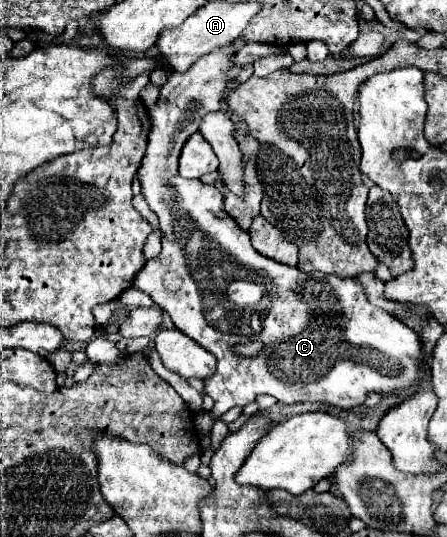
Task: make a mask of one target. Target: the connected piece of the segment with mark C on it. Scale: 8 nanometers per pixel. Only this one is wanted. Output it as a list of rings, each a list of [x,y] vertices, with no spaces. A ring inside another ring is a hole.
[[[229,45],[229,47],[223,47],[223,49],[217,49],[205,57],[201,57],[189,71],[185,73],[171,73],[169,81],[161,87],[161,95],[155,103],[155,107],[149,107],[149,119],[151,119],[151,133],[149,133],[149,145],[147,145],[147,151],[145,151],[145,157],[141,161],[141,169],[139,169],[139,181],[141,181],[141,193],[145,195],[151,211],[157,213],[159,217],[159,223],[161,223],[161,233],[163,233],[163,249],[157,257],[149,259],[143,267],[143,271],[139,271],[139,275],[135,277],[135,287],[141,289],[143,293],[147,293],[155,303],[159,303],[159,307],[171,315],[173,319],[173,325],[183,331],[185,335],[189,335],[193,341],[197,341],[201,347],[205,347],[209,353],[213,353],[217,357],[217,371],[215,375],[207,377],[203,383],[203,395],[211,397],[215,401],[213,409],[209,411],[213,421],[217,421],[225,411],[229,411],[231,407],[245,407],[247,403],[255,401],[259,395],[271,395],[275,397],[277,401],[281,403],[299,403],[299,401],[311,401],[311,403],[327,403],[327,405],[333,405],[333,407],[339,407],[339,409],[353,409],[353,407],[359,407],[363,405],[365,397],[375,391],[375,393],[389,393],[389,395],[395,395],[395,391],[399,389],[411,389],[411,383],[415,385],[415,379],[419,377],[419,365],[423,363],[423,353],[421,353],[421,343],[419,343],[419,337],[415,331],[411,331],[407,325],[403,325],[399,319],[393,319],[387,311],[371,305],[367,299],[365,299],[365,293],[363,293],[363,287],[353,279],[341,279],[337,275],[327,275],[327,273],[321,273],[321,271],[313,271],[313,273],[305,273],[297,267],[287,267],[285,263],[279,263],[279,261],[273,261],[273,259],[267,259],[263,257],[261,253],[257,253],[249,241],[249,233],[243,231],[225,211],[223,211],[223,195],[221,191],[215,187],[215,185],[205,185],[201,183],[199,179],[183,179],[181,175],[177,175],[177,159],[179,159],[179,153],[181,153],[181,147],[183,143],[191,137],[191,133],[195,133],[199,129],[199,121],[201,117],[207,113],[207,111],[219,111],[221,105],[223,105],[223,99],[225,99],[225,89],[227,89],[227,71],[233,67],[233,57],[235,53],[235,47]],[[259,303],[265,303],[267,305],[267,311],[257,311],[257,305]],[[233,307],[241,313],[239,317],[233,317]],[[251,339],[255,341],[261,341],[263,343],[263,351],[259,355],[253,355],[253,357],[243,357],[243,355],[235,355],[235,345],[239,343],[249,343]]]

